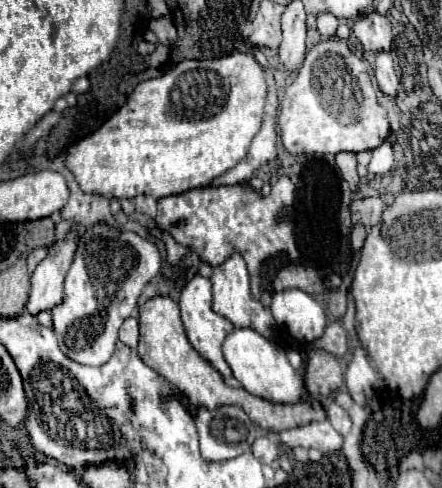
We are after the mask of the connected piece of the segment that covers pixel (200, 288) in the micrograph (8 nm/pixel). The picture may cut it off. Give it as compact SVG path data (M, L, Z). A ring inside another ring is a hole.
M194 275L182 289L180 293L180 299L178 299L178 305L180 305L180 311L182 311L182 323L184 323L184 329L186 329L186 335L192 343L192 347L204 357L208 359L220 373L222 377L230 377L232 375L232 369L228 367L224 355L222 355L222 343L224 339L234 331L234 325L212 311L212 283L208 277L202 277L202 275Z

